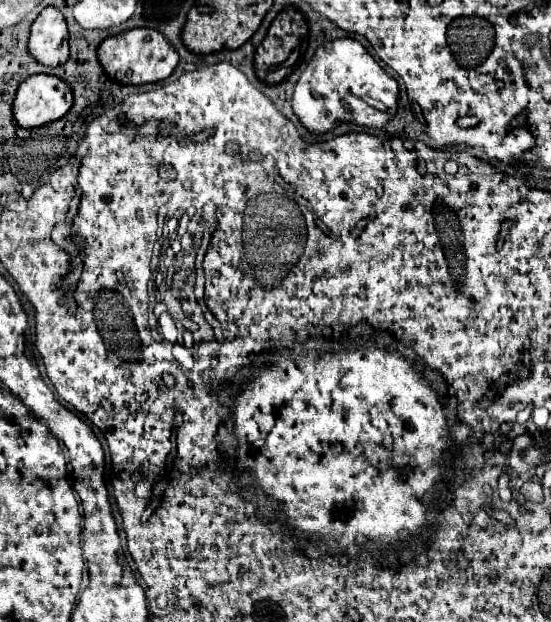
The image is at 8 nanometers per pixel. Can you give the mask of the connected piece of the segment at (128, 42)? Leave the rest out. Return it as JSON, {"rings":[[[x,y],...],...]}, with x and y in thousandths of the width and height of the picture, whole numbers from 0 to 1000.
{"rings":[[[250,43],[250,47],[236,47],[218,56],[203,56],[189,63],[178,76],[178,95],[189,114],[200,117],[200,124],[211,127],[214,133],[258,137],[258,133],[283,133],[309,124],[327,92],[319,79],[309,72],[309,66],[294,59],[294,53],[287,53],[283,47]]]}

